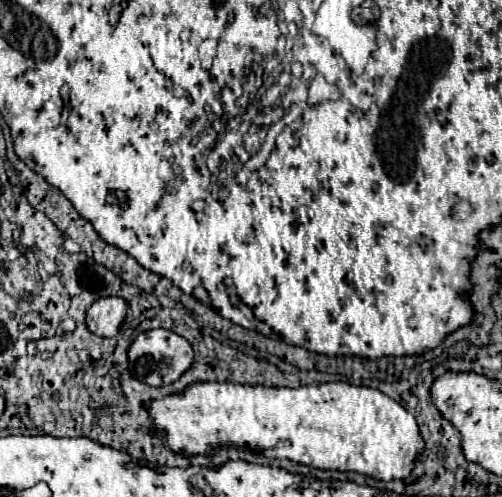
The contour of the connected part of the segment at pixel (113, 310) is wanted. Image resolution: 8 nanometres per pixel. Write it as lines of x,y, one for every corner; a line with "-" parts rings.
99,297
87,311
87,327
101,337
117,335
127,315
127,301
121,297

